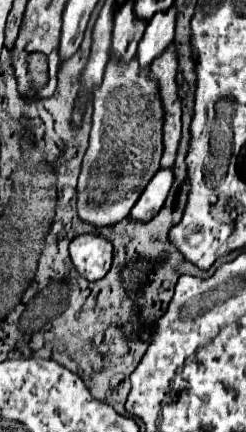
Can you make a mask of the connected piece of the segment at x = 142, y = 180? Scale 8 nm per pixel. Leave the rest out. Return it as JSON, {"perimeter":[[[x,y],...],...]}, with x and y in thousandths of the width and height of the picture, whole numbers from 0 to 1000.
{"perimeter":[[[553,134],[528,148],[447,144],[423,167],[407,204],[382,208],[382,278],[366,306],[366,338],[341,356],[333,398],[317,412],[317,500],[325,509],[423,528],[463,523],[520,500],[528,481],[610,421],[610,412],[650,394],[659,361],[659,236],[642,227],[634,190],[610,185],[602,162],[569,167]]]}

